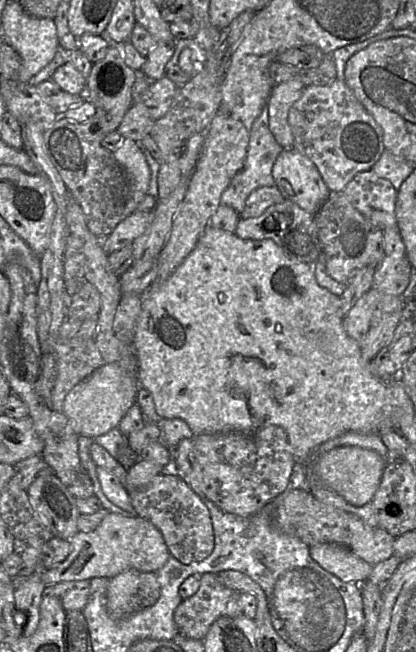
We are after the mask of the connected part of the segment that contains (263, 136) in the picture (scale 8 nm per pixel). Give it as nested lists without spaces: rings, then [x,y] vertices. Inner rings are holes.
[[[266,105],[252,125],[244,164],[233,177],[227,189],[223,192],[220,204],[230,206],[238,213],[241,213],[244,209],[246,199],[253,190],[262,186],[275,186],[275,181],[272,176],[272,167],[283,149],[284,148],[276,141],[269,130],[269,114],[268,106]]]

